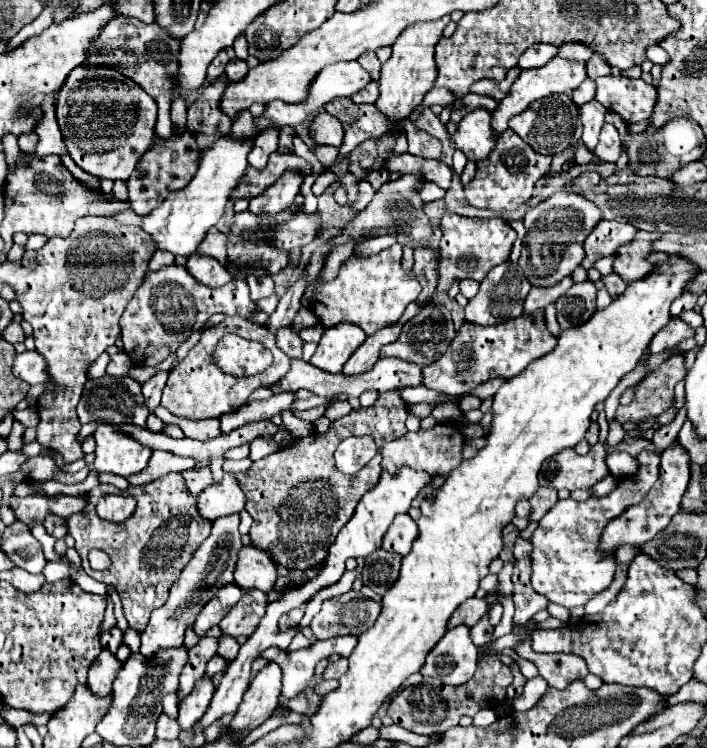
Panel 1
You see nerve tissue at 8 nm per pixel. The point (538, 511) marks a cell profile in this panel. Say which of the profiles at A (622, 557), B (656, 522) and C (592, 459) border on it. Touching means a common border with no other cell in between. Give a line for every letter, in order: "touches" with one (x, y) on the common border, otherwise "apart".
A: apart
B: apart
C: touches (549, 486)

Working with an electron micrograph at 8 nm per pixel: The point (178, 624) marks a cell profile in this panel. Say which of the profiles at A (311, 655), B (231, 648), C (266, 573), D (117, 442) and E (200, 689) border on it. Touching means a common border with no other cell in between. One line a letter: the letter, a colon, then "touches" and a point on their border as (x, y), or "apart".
A: apart
B: apart
C: touches (235, 563)
D: apart
E: apart

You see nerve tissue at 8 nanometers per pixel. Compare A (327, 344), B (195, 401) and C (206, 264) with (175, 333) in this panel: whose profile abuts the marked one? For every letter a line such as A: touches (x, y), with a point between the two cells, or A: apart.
A: apart
B: touches (238, 316)
C: touches (202, 283)

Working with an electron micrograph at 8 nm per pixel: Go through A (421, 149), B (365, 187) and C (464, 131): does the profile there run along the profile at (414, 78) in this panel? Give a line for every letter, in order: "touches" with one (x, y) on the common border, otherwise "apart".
A: touches (400, 123)
B: apart
C: apart

